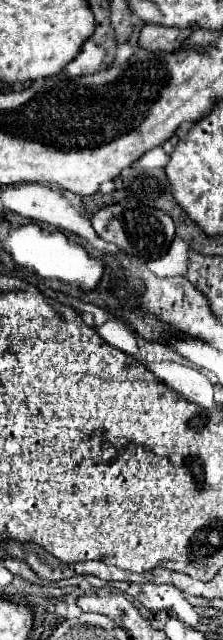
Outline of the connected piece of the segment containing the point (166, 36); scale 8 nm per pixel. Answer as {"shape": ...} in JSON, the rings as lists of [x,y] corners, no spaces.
{"shape":[[[145,24],[141,30],[141,46],[147,50],[177,50],[185,44],[185,40],[191,36],[195,28],[169,28],[169,26],[159,26],[159,24]]]}

